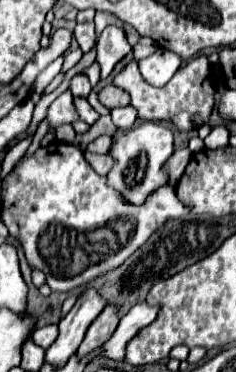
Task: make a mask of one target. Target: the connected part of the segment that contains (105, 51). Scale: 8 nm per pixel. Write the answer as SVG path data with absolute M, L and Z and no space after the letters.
M108 25L100 39L98 39L98 57L96 61L100 63L102 69L102 79L106 79L110 75L110 71L114 69L114 65L132 51L130 43L126 41L126 35L120 27L116 25Z

